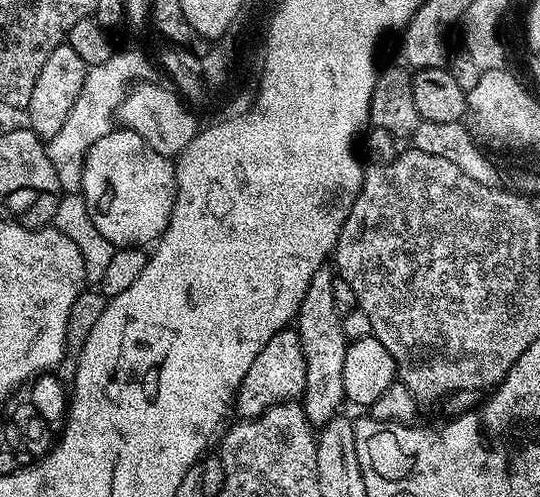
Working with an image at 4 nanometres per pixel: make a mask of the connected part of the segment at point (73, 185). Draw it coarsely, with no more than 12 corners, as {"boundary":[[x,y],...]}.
{"boundary":[[137,51],[85,72],[67,122],[47,140],[62,192],[115,127],[127,88],[150,78]]}

